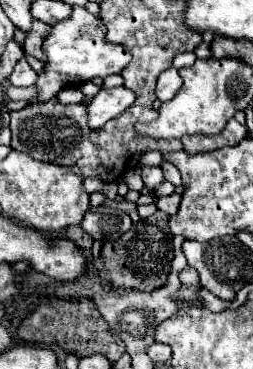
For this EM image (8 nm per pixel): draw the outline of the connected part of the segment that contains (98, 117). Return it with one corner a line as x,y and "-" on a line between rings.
114,87
114,89
102,89
90,103
88,103
88,115
90,115
90,127
100,129
106,121
118,117
134,103
134,93
126,87

